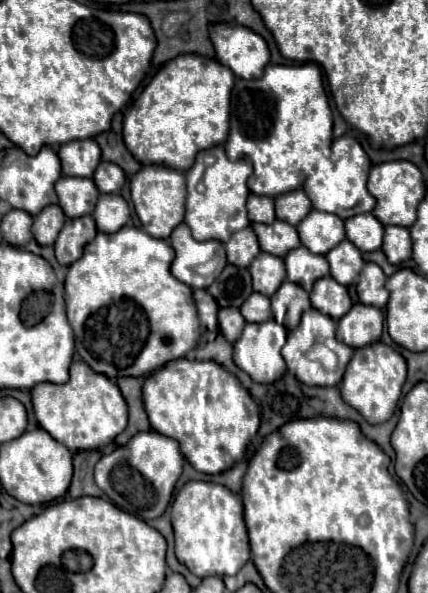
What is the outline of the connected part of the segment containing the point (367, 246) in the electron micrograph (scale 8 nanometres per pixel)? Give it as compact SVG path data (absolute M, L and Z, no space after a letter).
M358 214L344 222L346 238L362 252L374 252L382 246L384 226L374 214Z

